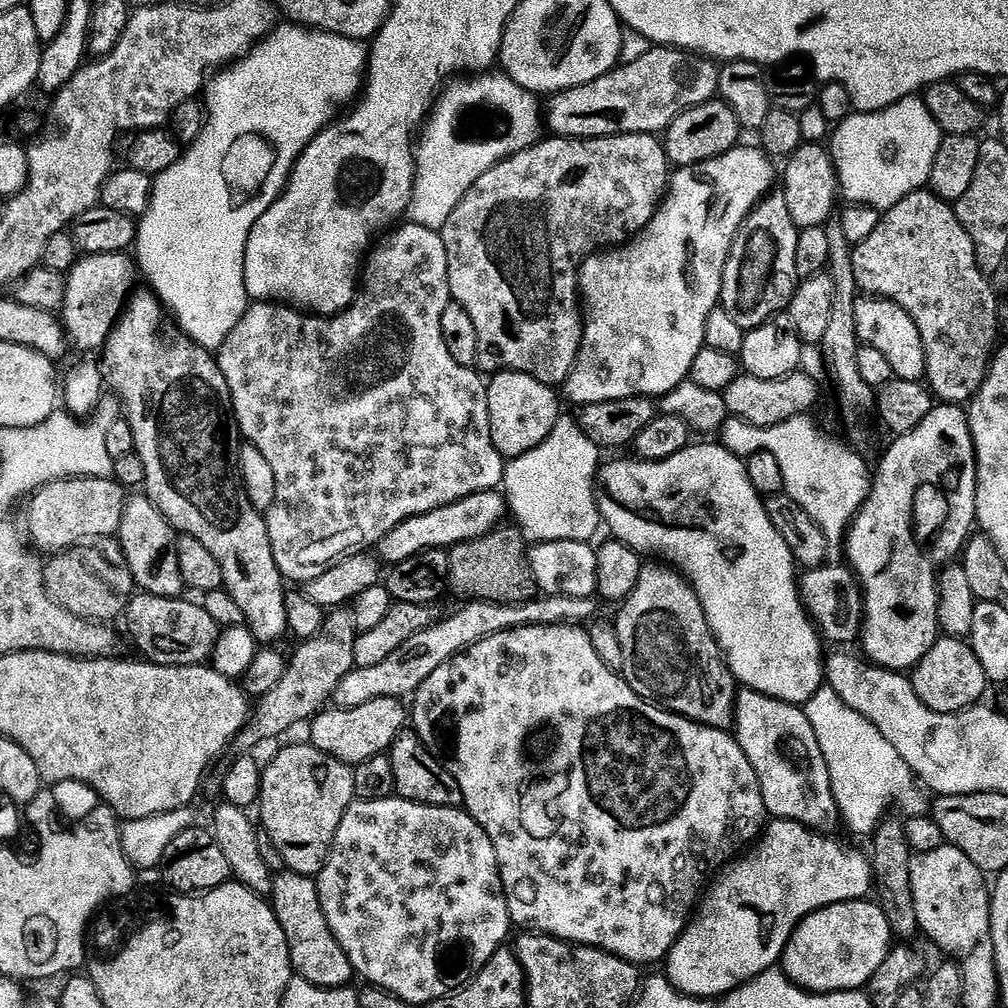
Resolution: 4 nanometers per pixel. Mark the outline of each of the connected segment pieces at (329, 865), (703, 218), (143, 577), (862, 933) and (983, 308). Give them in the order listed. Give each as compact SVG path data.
M399 798L378 802L356 800L346 810L338 826L338 834L334 834L328 860L319 876L315 877L315 881L318 898L322 902L322 914L326 914L326 922L330 922L334 938L338 938L338 946L346 950L346 958L350 958L353 973L359 979L361 976L362 979L368 980L364 982L371 987L381 988L399 1000L404 1000L409 1006L430 1006L434 1001L441 1000L453 990L459 989L462 982L469 979L470 974L479 972L499 948L505 947L507 940L504 939L507 938L508 931L513 931L514 928L504 897L504 887L500 881L500 863L494 854L494 846L486 830L482 830L482 826L478 826L478 822L474 822L474 818L460 808L432 808L428 804L414 804Z
M737 146L731 148L729 152L722 154L718 158L707 160L701 164L695 164L689 168L676 168L671 173L667 193L660 207L656 209L655 218L640 233L632 237L623 246L593 252L591 256L587 256L584 259L578 273L578 287L580 289L582 315L584 317L584 341L580 347L580 358L576 361L576 371L573 372L571 378L568 379L568 383L563 385L562 388L563 395L566 397L566 400L566 395L568 395L570 403L576 404L575 406L583 406L586 404L614 402L615 400L663 398L691 377L694 358L698 358L698 354L706 346L704 343L706 338L706 322L710 318L710 314L720 304L724 267L728 261L729 254L732 253L732 246L736 242L736 237L740 235L745 220L755 212L756 205L761 203L773 191L772 183L775 180L777 183L778 180L778 168L772 165L775 163L770 159L767 152L759 147L756 147L757 149L744 147Z
M139 494L124 505L124 517L120 523L118 543L124 552L128 569L132 571L133 585L141 593L175 600L185 595L184 579L178 570L178 533L151 502L147 495Z
M871 899L847 900L844 904L831 904L829 908L820 908L817 912L804 917L796 926L788 940L782 957L782 971L790 983L809 994L827 994L830 992L854 992L871 985L877 970L886 962L894 947L892 924L879 903Z
M931 190L916 192L887 213L874 234L866 242L855 245L853 252L856 253L852 256L852 276L864 291L861 293L891 301L914 318L926 350L926 382L933 397L946 404L967 405L988 377L997 347L996 335L1000 332L1000 312L996 309L993 285L978 266L974 242L962 222L958 222L955 207L949 201L940 200Z

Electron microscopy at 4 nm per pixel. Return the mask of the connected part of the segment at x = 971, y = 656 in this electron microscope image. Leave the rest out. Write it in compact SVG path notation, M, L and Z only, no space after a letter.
M947 634L937 639L926 658L922 658L922 662L916 665L910 679L921 702L943 716L963 713L963 708L978 703L984 691L990 688L986 670L982 670L982 662L978 662L971 643Z

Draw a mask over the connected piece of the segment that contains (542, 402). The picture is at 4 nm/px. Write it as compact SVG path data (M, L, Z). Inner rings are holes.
M501 371L499 375L488 384L490 430L494 446L505 458L523 458L545 444L552 435L554 426L562 418L561 397L556 397L552 393L555 391L549 385L542 384L521 372Z

